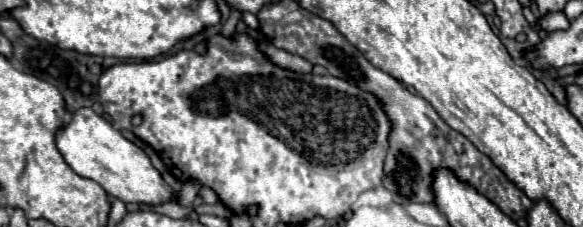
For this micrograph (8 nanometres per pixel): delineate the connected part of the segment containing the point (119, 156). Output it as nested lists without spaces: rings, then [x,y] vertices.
[[[82,107],[72,113],[70,123],[56,131],[56,145],[64,161],[86,179],[96,181],[108,195],[124,203],[158,205],[172,199],[172,189],[164,183],[160,173],[152,167],[148,155],[130,143],[110,121],[96,115],[92,109]]]

